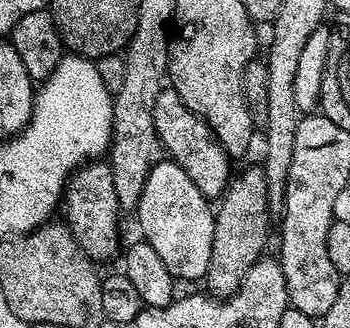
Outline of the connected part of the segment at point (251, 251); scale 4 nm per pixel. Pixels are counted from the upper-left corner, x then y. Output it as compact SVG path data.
M258 164L251 165L234 174L228 184L215 213L213 227L213 251L209 255L209 267L205 284L206 292L216 299L232 297L243 285L249 267L253 267L264 256L267 236L273 233L273 214L267 198L267 176Z

